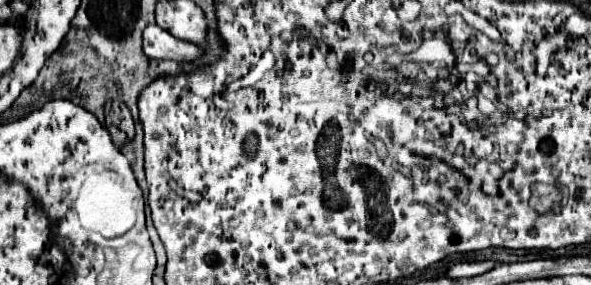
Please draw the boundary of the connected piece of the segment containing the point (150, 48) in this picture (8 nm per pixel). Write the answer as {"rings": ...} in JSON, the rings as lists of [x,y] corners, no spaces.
{"rings":[[[148,25],[144,29],[144,53],[152,59],[176,59],[176,61],[194,61],[200,59],[202,49],[190,41],[180,41],[172,37],[166,29],[158,25]]]}

